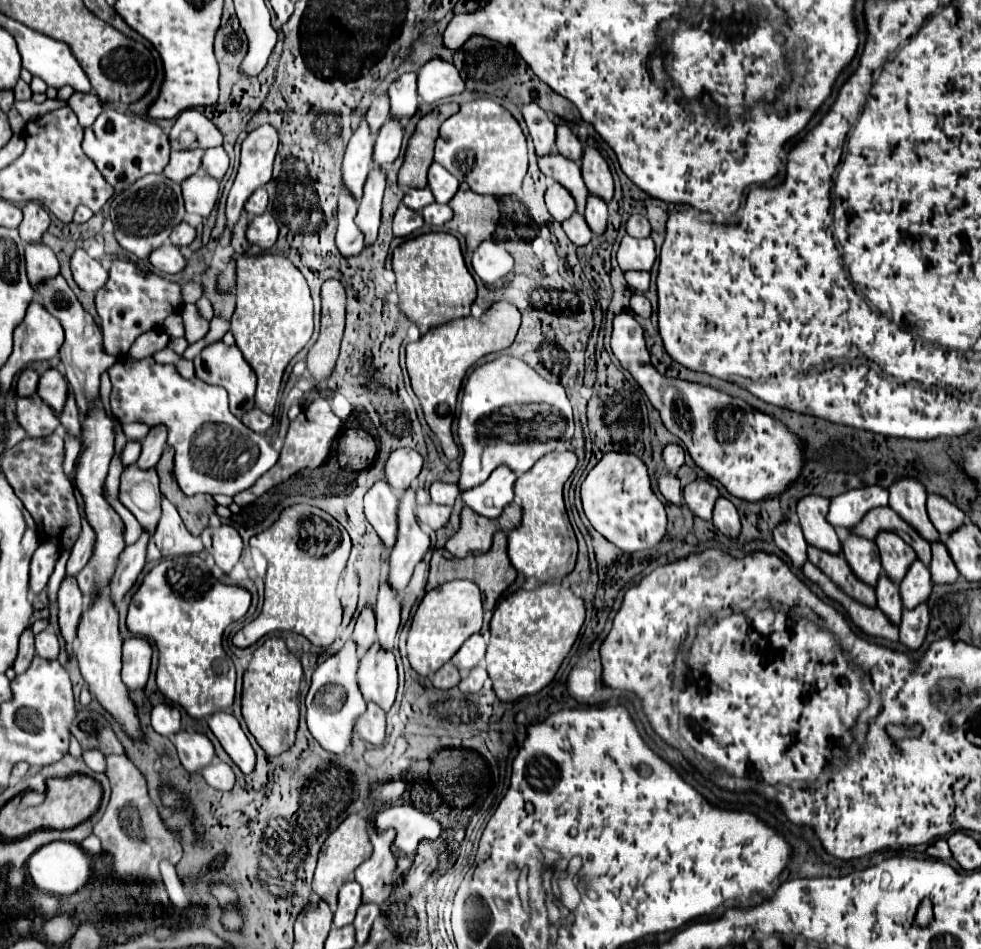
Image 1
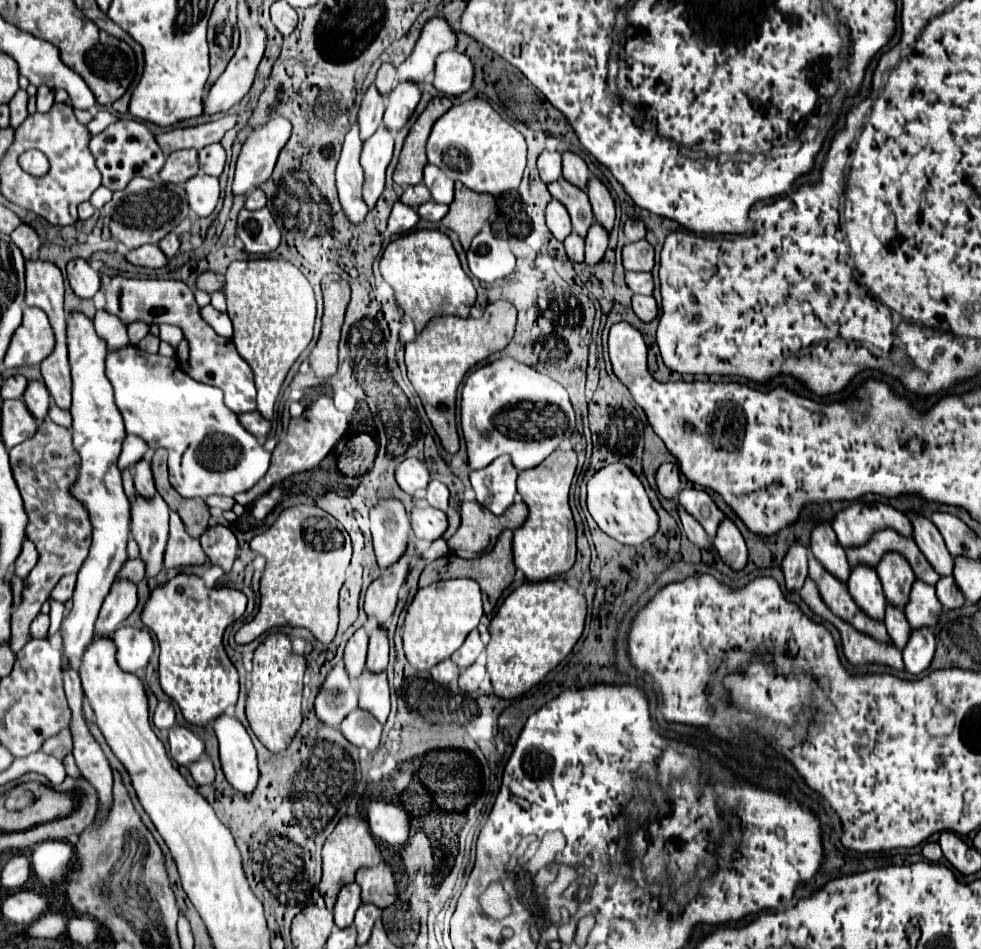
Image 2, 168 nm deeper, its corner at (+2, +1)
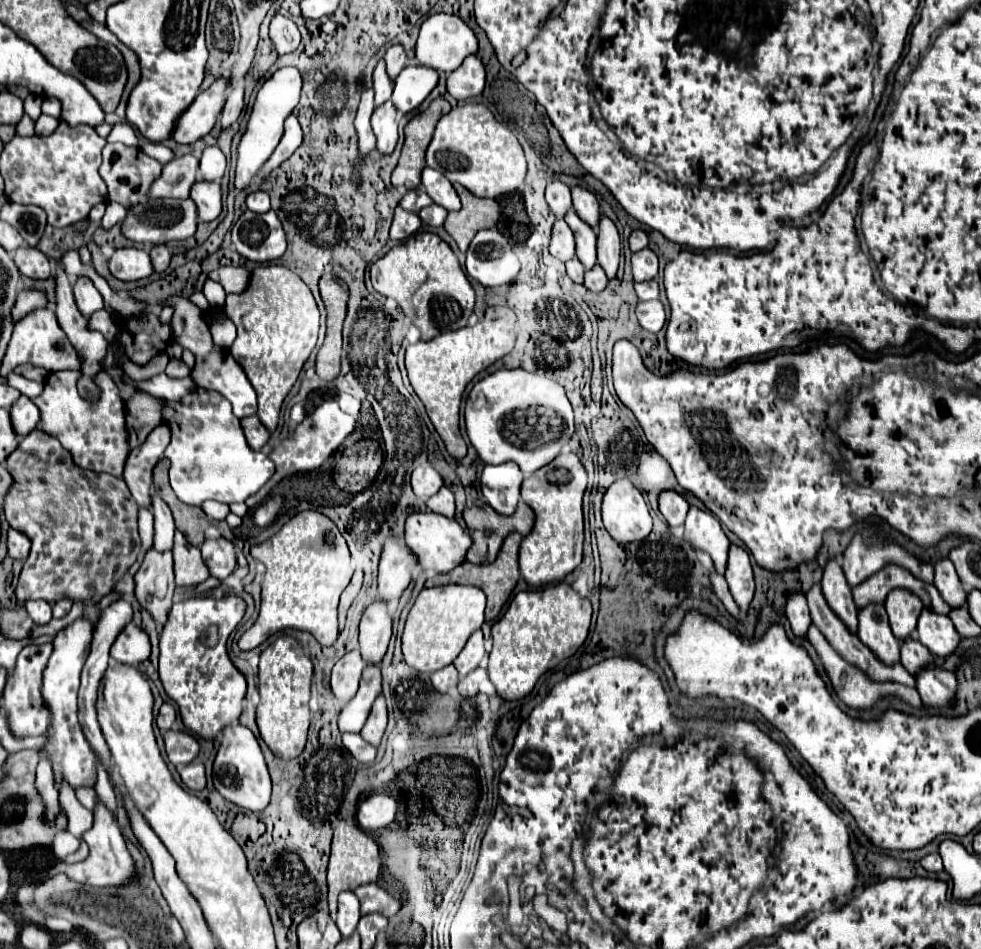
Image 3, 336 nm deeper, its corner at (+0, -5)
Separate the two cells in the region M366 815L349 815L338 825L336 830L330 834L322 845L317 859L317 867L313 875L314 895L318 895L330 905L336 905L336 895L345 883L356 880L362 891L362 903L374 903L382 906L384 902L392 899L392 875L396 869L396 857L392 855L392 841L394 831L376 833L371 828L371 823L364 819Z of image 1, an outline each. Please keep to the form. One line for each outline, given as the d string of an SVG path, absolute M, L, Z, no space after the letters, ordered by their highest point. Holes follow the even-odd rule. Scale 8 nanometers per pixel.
M361 814L347 816L322 845L311 886L314 895L320 896L330 907L336 905L336 895L341 887L355 880L355 870L363 861L367 861L373 852L373 845L369 837L371 823L370 821L366 823L365 817L366 815Z
M375 829L369 830L370 842L373 852L367 861L363 861L355 870L355 880L362 891L362 903L374 903L382 906L384 902L392 899L392 875L396 869L396 857L392 855L392 841L394 831L376 833Z

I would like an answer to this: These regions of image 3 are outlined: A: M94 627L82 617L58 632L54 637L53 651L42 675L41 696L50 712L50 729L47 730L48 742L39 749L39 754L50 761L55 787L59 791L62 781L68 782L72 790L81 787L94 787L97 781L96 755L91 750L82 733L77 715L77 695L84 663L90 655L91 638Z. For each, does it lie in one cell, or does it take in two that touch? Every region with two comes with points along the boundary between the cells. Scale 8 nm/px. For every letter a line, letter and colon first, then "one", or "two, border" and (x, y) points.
A: one

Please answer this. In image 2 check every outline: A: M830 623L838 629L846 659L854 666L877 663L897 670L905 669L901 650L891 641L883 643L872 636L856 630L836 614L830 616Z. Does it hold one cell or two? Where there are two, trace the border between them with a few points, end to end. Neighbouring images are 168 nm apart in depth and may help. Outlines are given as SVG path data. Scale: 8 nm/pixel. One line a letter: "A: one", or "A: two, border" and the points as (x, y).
A: one

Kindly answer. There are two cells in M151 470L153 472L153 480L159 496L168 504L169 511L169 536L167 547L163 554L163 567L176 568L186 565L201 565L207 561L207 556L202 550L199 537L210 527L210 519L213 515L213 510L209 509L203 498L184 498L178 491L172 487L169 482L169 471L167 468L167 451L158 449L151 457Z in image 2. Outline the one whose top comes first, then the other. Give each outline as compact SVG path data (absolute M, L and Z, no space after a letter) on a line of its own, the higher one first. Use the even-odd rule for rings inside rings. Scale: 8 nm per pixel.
M165 449L156 450L151 458L151 470L158 495L162 496L171 511L178 513L188 535L199 539L200 535L210 527L213 510L209 509L205 499L184 498L172 487L169 482Z
M169 511L169 536L163 554L163 567L176 568L186 565L201 565L207 561L200 541L186 532L186 527L178 513Z

